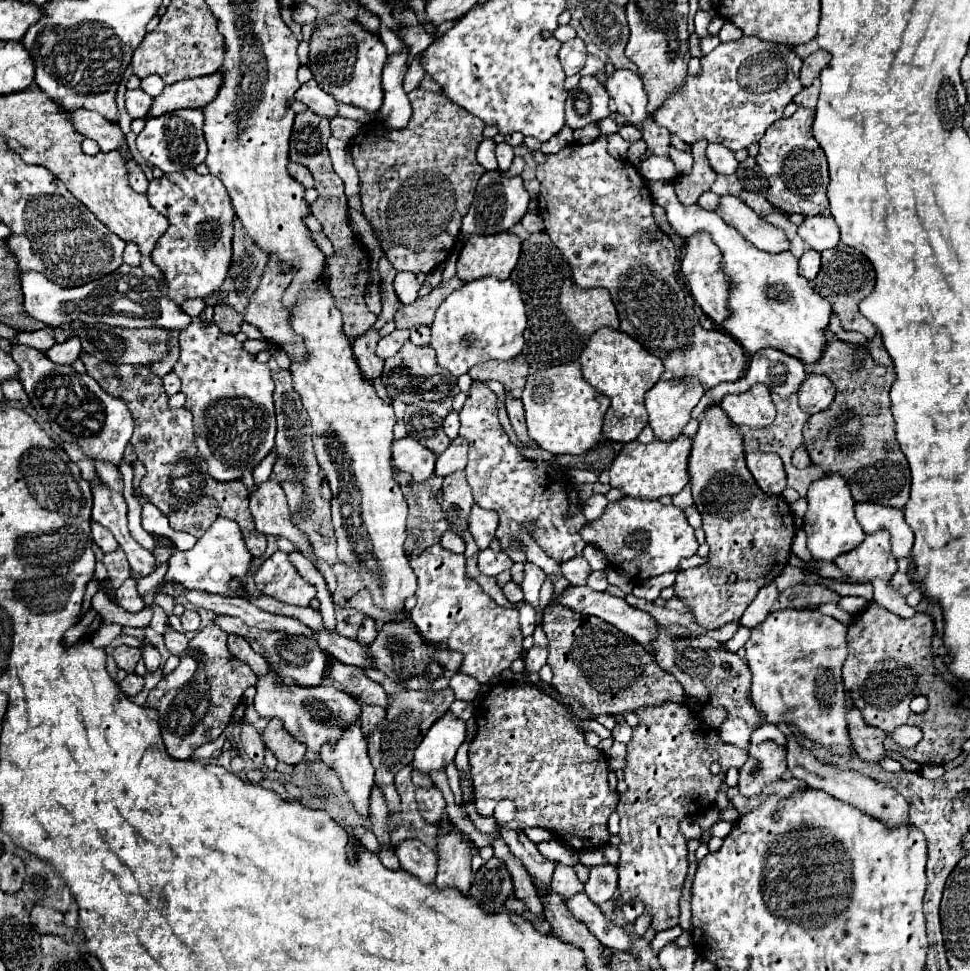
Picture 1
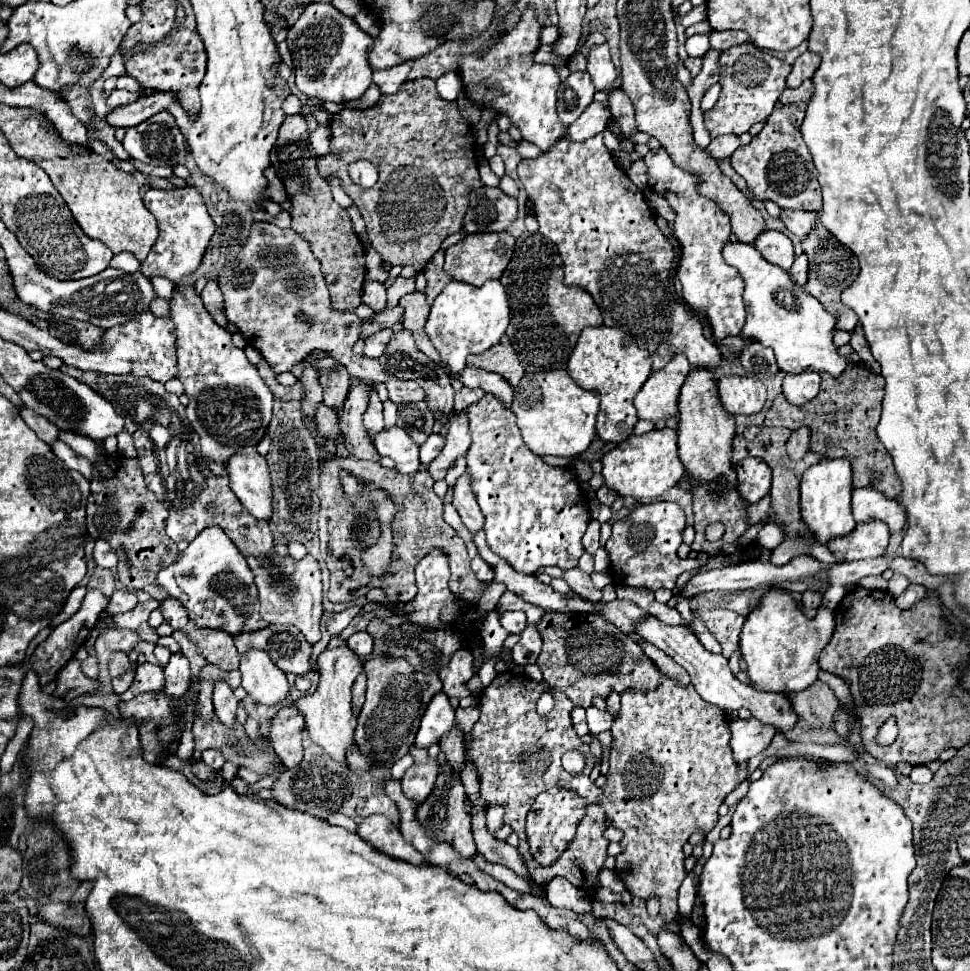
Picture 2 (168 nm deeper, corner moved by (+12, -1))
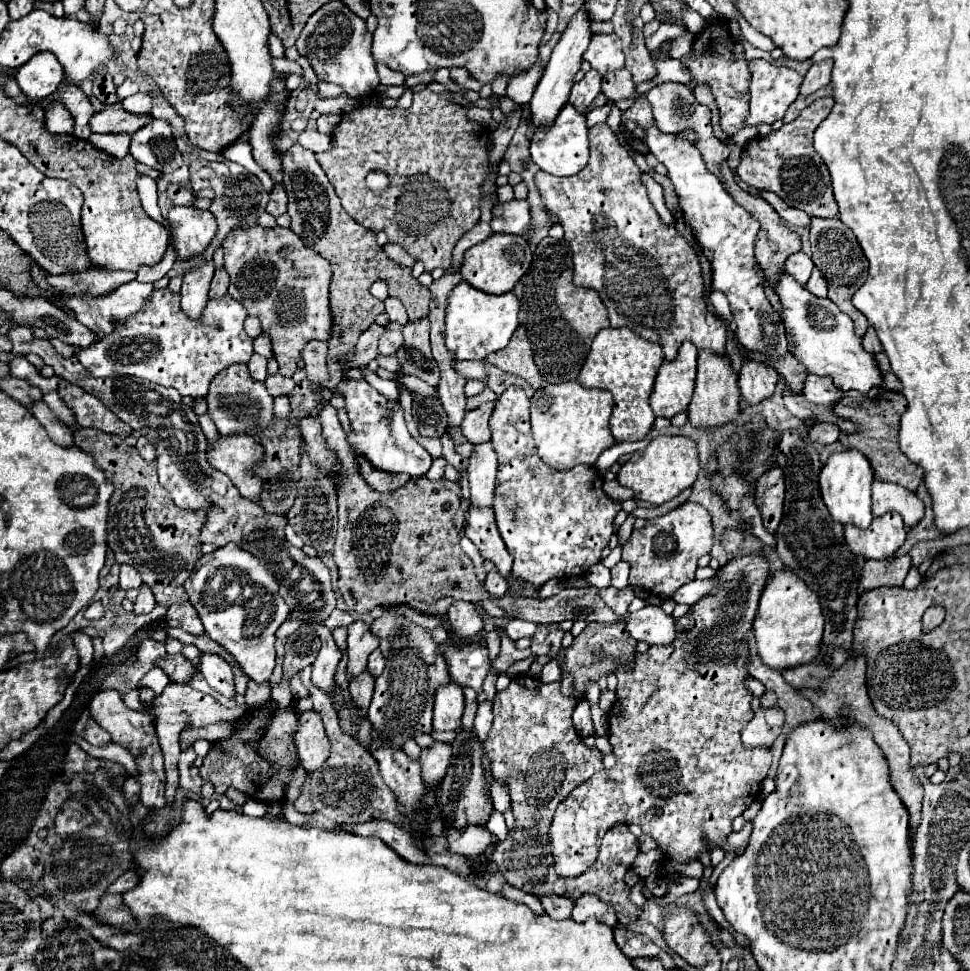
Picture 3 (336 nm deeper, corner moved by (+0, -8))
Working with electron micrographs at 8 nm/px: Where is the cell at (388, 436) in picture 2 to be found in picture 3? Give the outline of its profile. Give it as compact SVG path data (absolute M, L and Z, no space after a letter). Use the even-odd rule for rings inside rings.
M363 379L341 381L333 393L345 399L345 409L351 421L351 433L347 433L347 441L355 457L365 457L375 469L385 473L407 473L411 477L421 477L429 471L433 457L407 431L403 407L399 401L383 397Z

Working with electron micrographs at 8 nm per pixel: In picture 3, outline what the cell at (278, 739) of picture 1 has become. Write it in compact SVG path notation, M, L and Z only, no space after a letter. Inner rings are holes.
M305 711L299 717L299 727L295 733L295 747L299 763L307 773L317 771L329 759L329 737L325 733L321 715L317 711Z

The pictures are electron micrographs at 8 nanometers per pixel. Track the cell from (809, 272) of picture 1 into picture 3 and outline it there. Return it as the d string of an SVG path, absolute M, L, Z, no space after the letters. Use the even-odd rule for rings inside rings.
M815 267L813 269L813 273L811 273L811 279L807 281L807 285L805 285L815 297L827 297L827 281L823 279L823 275L821 275L821 271Z

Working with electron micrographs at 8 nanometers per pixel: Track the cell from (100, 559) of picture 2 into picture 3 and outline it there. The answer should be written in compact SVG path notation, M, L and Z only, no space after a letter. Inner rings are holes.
M121 565L121 575L119 575L119 587L121 589L137 589L137 587L141 587L141 575L133 569L133 567L129 567L129 565Z

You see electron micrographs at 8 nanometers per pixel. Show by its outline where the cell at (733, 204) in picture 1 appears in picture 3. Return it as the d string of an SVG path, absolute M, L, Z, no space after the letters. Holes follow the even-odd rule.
M801 251L795 253L795 255L791 255L791 257L785 261L785 271L789 271L789 275L791 275L797 283L801 283L801 285L807 283L809 275L811 275L811 269L813 269L811 257L805 255L805 253L801 253Z

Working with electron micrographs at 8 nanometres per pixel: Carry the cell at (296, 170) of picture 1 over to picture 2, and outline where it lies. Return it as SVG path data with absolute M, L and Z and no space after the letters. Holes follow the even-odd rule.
M269 166L265 170L265 176L269 180L269 196L271 196L271 200L273 202L279 202L279 204L285 202L287 200L287 190L285 190L285 184L281 182L281 178L275 174L273 166Z

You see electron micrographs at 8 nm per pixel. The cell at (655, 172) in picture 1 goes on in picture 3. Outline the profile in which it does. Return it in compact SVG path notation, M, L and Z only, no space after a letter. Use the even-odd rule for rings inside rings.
M655 125L643 129L649 151L669 171L669 179L679 195L679 205L685 215L685 223L691 227L703 249L713 249L713 291L723 291L729 299L733 319L737 323L737 341L751 351L765 353L767 357L781 357L787 353L785 327L779 313L765 297L763 275L755 263L755 239L761 223L745 211L725 191L723 183L705 167L701 153L693 143L681 143L677 135L665 135Z

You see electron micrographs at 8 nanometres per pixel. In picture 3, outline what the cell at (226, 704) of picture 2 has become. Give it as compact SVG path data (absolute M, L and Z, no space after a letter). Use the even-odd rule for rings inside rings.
M201 653L199 655L199 669L203 673L203 677L207 679L207 683L223 693L225 697L233 699L235 697L235 683L233 683L233 671L231 667L219 657L219 655L213 655L213 653Z

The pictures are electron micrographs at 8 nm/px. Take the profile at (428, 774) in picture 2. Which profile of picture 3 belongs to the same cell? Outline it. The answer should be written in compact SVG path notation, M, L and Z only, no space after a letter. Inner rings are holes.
M433 741L429 747L421 751L421 767L423 767L423 779L427 785L437 787L441 785L445 771L449 767L451 759L451 745Z

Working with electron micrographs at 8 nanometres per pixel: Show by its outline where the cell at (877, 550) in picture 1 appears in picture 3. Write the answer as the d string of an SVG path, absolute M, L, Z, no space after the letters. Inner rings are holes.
M891 511L883 517L875 517L867 529L859 529L851 523L845 525L845 541L849 549L867 559L889 559L903 545L907 529L899 513Z

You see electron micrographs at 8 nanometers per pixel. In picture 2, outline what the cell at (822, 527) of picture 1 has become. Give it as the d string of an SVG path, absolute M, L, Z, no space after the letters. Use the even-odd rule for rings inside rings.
M821 460L807 468L801 478L801 518L821 544L847 536L855 528L851 516L851 464L847 460Z

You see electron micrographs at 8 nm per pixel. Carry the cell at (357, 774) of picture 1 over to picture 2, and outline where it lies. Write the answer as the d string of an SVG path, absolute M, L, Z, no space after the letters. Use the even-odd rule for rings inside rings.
M347 646L335 648L335 650L329 650L329 648L323 650L321 656L317 658L317 666L319 666L319 674L321 674L317 692L313 696L299 698L295 702L295 706L305 716L305 724L307 724L311 742L321 746L331 760L343 764L347 760L347 752L355 746L353 732L357 726L357 718L351 712L351 686L353 686L355 678L363 672L363 666L361 666L359 658Z

